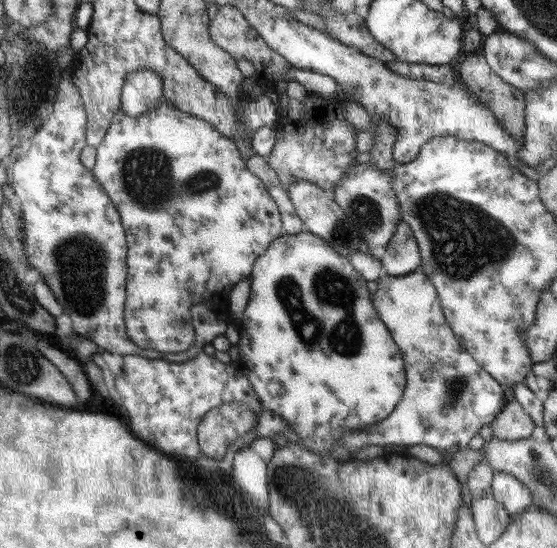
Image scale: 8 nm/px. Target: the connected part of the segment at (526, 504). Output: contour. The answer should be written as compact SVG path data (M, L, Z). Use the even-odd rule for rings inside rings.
M493 471L490 492L510 515L523 513L534 508L533 494L525 484L505 472Z

